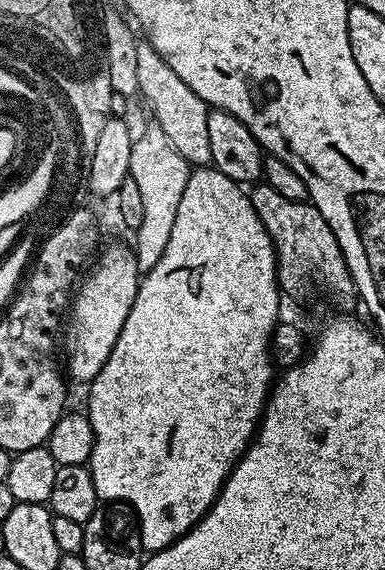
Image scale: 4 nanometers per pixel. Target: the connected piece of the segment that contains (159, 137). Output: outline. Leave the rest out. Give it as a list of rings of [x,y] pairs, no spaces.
[[[156,124],[150,127],[133,141],[130,177],[138,185],[143,204],[143,218],[134,233],[133,251],[136,256],[137,270],[144,274],[158,263],[170,240],[172,225],[175,222],[176,209],[183,198],[183,191],[191,173],[191,166],[171,145],[165,132]]]

